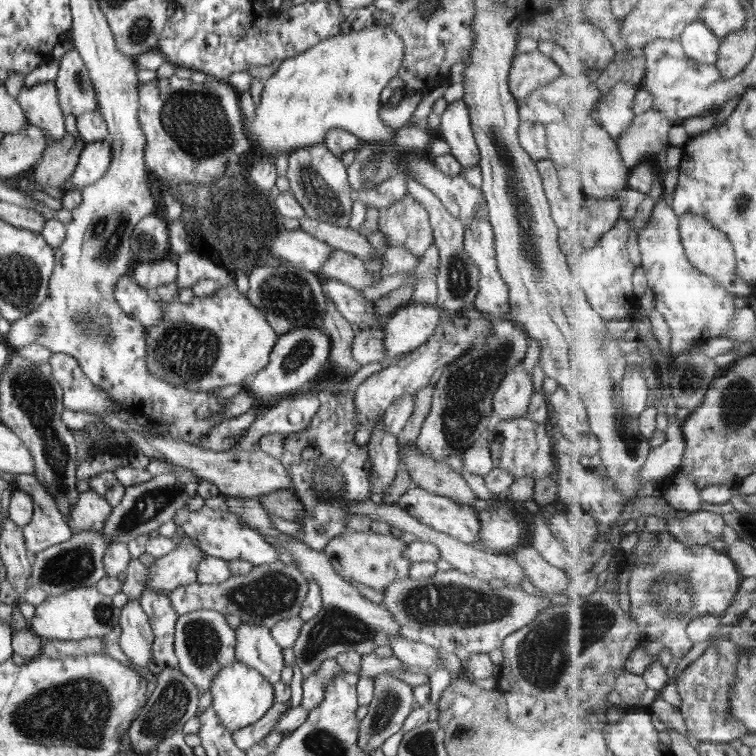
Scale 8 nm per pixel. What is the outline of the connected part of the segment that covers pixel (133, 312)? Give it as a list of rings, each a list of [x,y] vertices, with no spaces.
[[[130,274],[115,284],[114,298],[118,306],[130,317],[151,327],[163,319],[163,304],[156,299],[153,291],[142,288]]]

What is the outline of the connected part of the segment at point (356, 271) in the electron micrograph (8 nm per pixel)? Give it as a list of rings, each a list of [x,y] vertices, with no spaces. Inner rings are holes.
[[[335,248],[331,250],[330,256],[316,274],[326,279],[335,278],[344,282],[345,285],[361,291],[378,281],[374,272],[368,272],[365,263],[353,254]]]

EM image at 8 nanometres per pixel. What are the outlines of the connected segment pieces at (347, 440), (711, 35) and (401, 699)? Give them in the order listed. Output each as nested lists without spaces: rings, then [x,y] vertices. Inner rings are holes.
[[[323,392],[320,399],[319,409],[312,417],[308,429],[303,429],[294,436],[298,440],[284,438],[284,454],[280,462],[292,475],[293,490],[296,490],[296,496],[305,504],[307,514],[296,522],[303,526],[300,528],[302,533],[290,535],[290,538],[322,554],[326,544],[332,538],[349,532],[344,525],[344,515],[353,514],[349,512],[349,504],[352,501],[370,499],[369,470],[371,464],[367,449],[354,441],[357,420],[355,420],[352,396],[346,395],[345,392],[335,395]],[[312,447],[319,448],[320,457],[314,460],[303,460],[304,448]]]
[[[700,20],[688,25],[681,40],[691,58],[710,65],[720,61],[723,38],[707,22]]]
[[[383,673],[374,678],[373,699],[368,706],[369,713],[360,721],[358,727],[357,745],[368,755],[372,750],[382,746],[392,734],[402,728],[406,717],[412,712],[413,688],[388,673]]]

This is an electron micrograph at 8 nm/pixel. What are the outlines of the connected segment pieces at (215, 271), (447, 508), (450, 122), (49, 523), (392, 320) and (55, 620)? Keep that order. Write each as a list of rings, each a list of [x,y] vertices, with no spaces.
[[[193,251],[179,255],[177,279],[179,291],[184,287],[192,287],[196,282],[204,278],[214,279],[218,286],[235,284],[236,275],[224,267],[216,266],[211,259]]]
[[[412,484],[410,487],[398,498],[397,505],[404,510],[407,510],[414,518],[417,518],[421,523],[427,524],[433,530],[442,534],[448,534],[460,542],[473,545],[478,542],[478,536],[482,532],[480,528],[477,509],[468,505],[462,505],[454,502],[451,498],[437,495],[436,493],[424,490],[418,485]]]
[[[463,99],[449,104],[441,115],[440,132],[462,169],[479,164],[479,148],[472,133],[468,106]]]
[[[19,474],[17,489],[34,494],[33,515],[23,527],[26,557],[32,564],[38,552],[71,538],[71,530],[65,517],[54,505],[54,496],[42,486],[34,474]]]
[[[409,303],[384,320],[386,360],[399,359],[428,342],[440,320],[437,305]]]
[[[95,586],[79,587],[57,596],[49,596],[40,606],[36,606],[28,630],[44,640],[79,641],[112,636],[112,628],[119,625],[120,610],[112,604],[112,597],[105,596]]]

